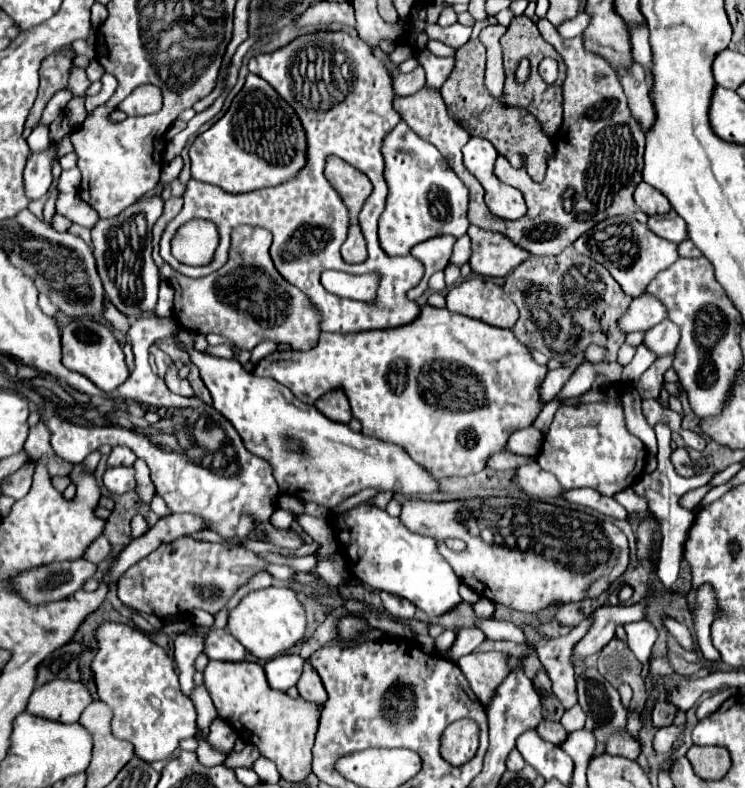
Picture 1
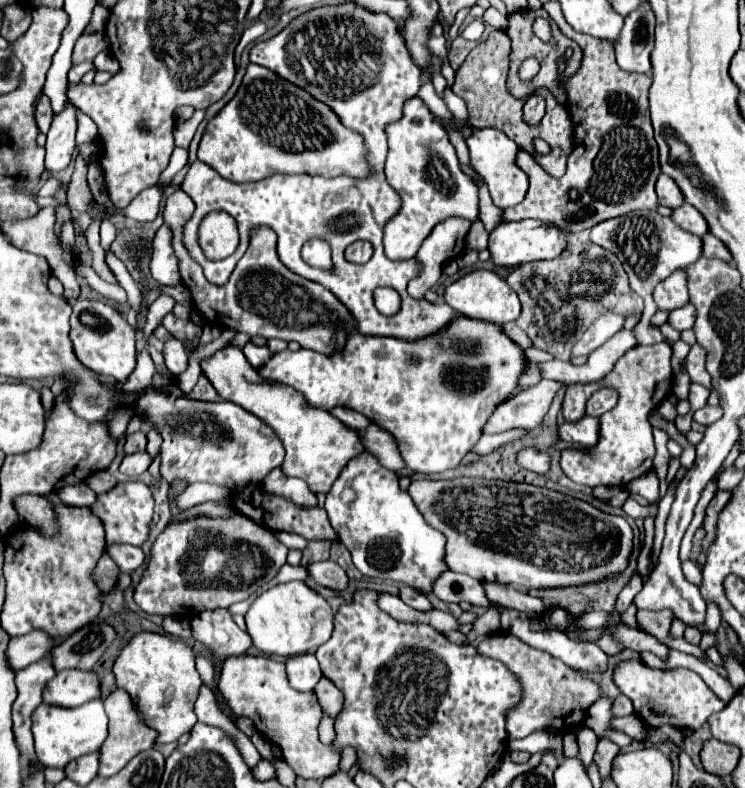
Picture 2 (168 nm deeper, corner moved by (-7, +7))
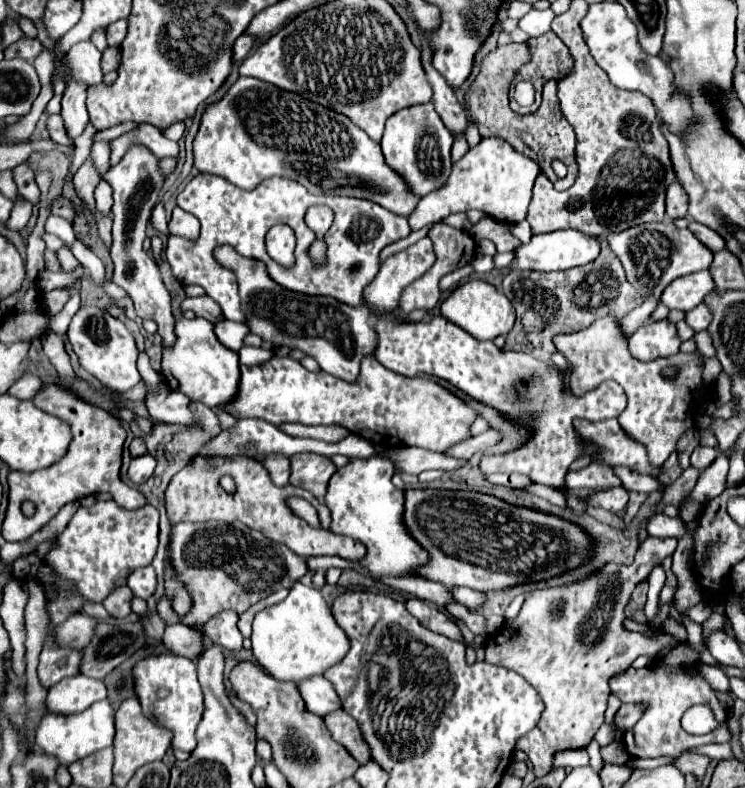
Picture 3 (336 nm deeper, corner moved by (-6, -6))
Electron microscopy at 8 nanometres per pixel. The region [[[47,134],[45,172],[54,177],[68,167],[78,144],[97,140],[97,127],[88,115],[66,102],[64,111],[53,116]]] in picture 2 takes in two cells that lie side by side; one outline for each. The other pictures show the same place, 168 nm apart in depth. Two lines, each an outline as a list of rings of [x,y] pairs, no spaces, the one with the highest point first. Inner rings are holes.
[[[66,102],[64,111],[53,116],[45,143],[45,172],[48,172],[50,177],[68,167],[72,161],[72,153],[77,149],[75,112],[75,106]]]
[[[76,109],[75,115],[77,120],[75,141],[77,141],[77,144],[96,141],[97,127],[94,121],[92,121],[88,115],[84,114],[83,111],[80,111],[80,109]]]

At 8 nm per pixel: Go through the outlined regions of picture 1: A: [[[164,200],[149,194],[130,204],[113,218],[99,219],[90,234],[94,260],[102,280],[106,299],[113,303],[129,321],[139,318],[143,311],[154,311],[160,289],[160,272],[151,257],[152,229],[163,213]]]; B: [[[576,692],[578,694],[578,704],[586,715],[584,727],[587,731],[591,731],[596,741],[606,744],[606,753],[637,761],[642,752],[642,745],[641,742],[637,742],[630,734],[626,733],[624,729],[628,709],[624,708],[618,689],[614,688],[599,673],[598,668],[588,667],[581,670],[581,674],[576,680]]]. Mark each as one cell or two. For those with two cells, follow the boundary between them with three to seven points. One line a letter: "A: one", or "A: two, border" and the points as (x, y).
A: one
B: one

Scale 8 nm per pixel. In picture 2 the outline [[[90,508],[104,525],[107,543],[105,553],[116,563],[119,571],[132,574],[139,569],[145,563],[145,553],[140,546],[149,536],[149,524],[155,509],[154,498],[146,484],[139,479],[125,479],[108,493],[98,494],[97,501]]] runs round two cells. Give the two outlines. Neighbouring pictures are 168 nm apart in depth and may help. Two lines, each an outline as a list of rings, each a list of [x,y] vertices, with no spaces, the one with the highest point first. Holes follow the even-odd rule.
[[[125,479],[117,483],[108,493],[97,495],[97,501],[90,507],[102,521],[107,544],[122,543],[141,546],[149,536],[149,524],[155,509],[150,489],[139,479]]]
[[[107,544],[105,553],[116,563],[119,571],[132,574],[145,563],[145,556],[140,546],[131,544]]]

